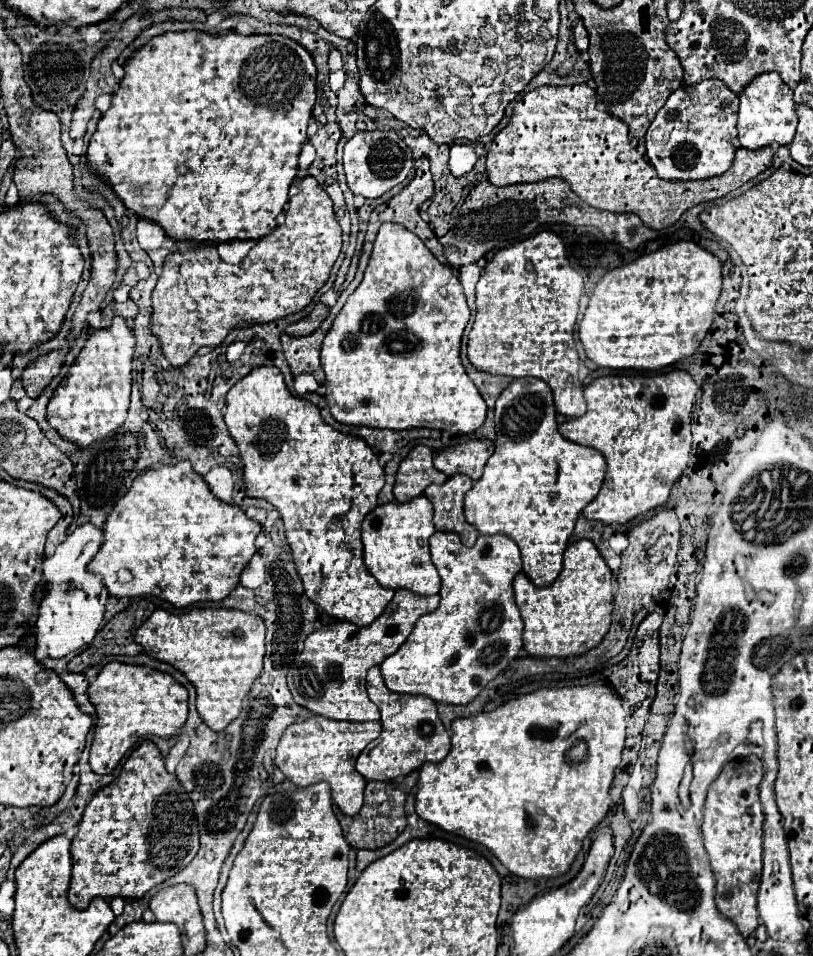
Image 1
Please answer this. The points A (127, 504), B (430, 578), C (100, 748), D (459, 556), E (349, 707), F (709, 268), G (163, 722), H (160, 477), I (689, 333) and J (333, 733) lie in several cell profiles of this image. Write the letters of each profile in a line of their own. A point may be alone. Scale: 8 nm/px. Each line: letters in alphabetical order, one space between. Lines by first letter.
A H
B
C G
D
E
F I
J

